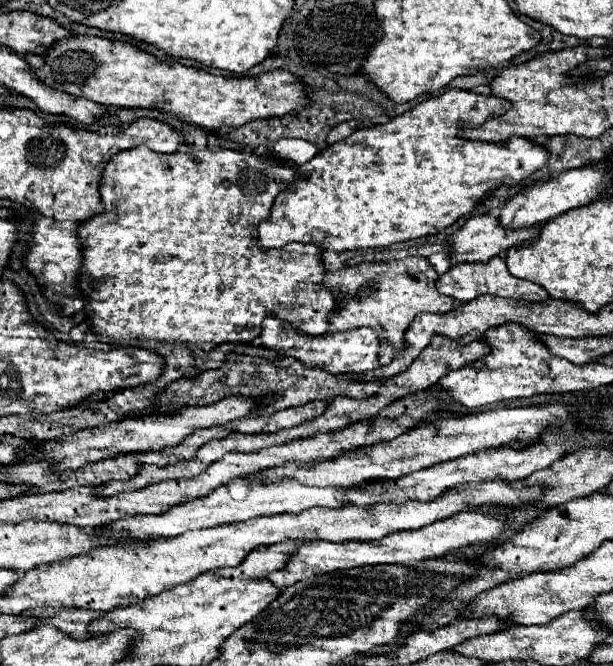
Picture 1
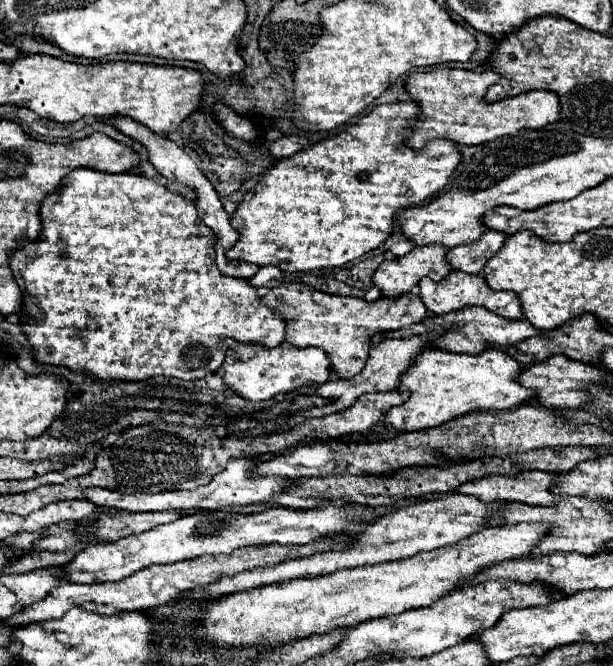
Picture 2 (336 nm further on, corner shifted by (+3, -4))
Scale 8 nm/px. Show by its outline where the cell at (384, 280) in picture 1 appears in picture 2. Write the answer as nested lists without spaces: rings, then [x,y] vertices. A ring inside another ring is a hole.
[[[281,283],[279,287],[263,295],[261,303],[269,305],[269,309],[275,309],[285,319],[285,327],[287,327],[285,343],[293,347],[323,349],[331,361],[331,369],[341,379],[349,379],[361,373],[369,355],[369,339],[375,333],[399,329],[405,325],[415,325],[427,317],[427,309],[419,299],[419,295],[415,293],[405,293],[397,299],[381,297],[369,303],[357,297],[327,295],[303,283]]]

